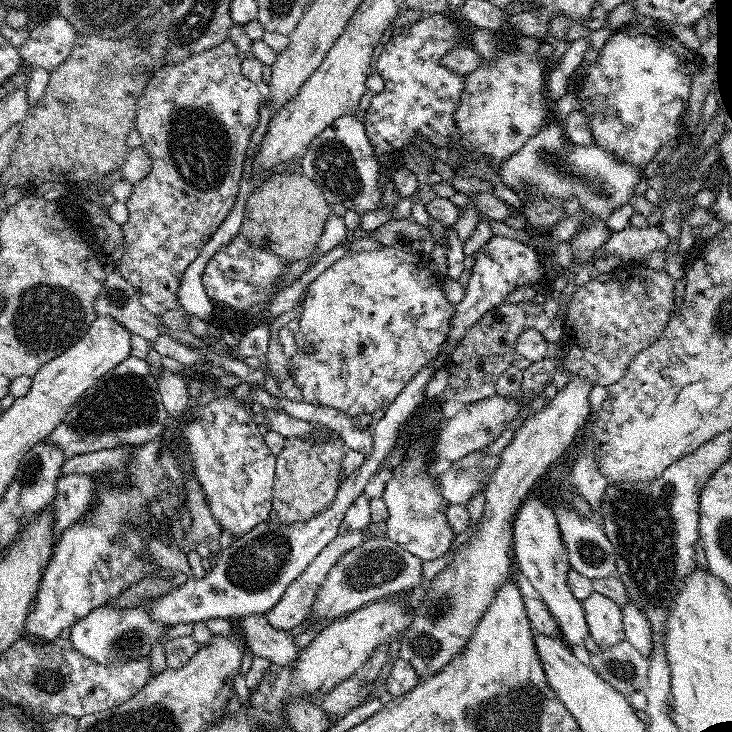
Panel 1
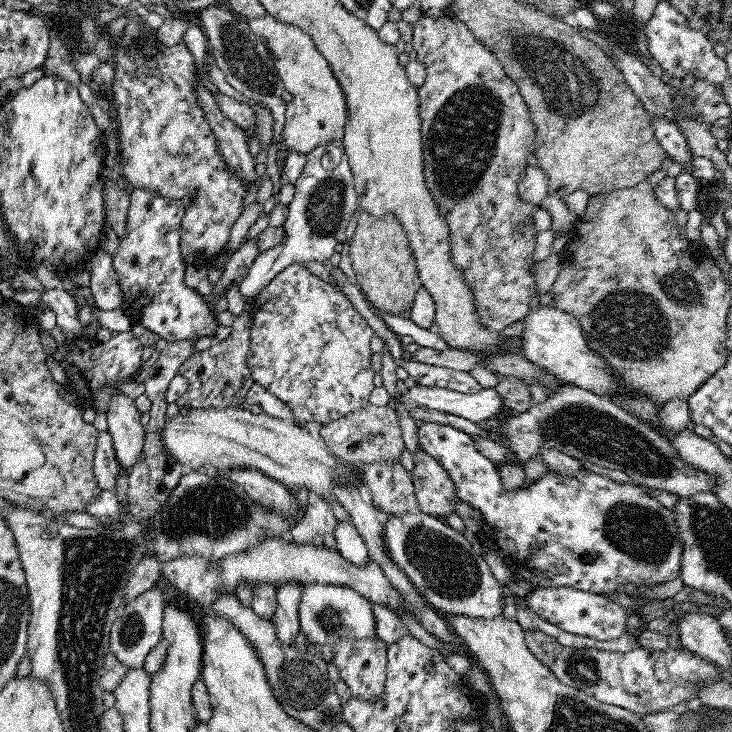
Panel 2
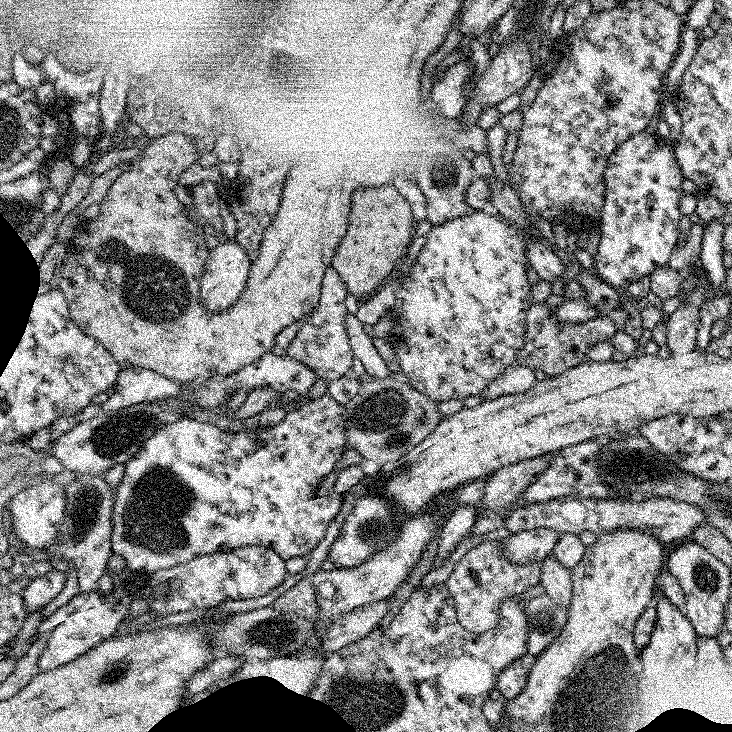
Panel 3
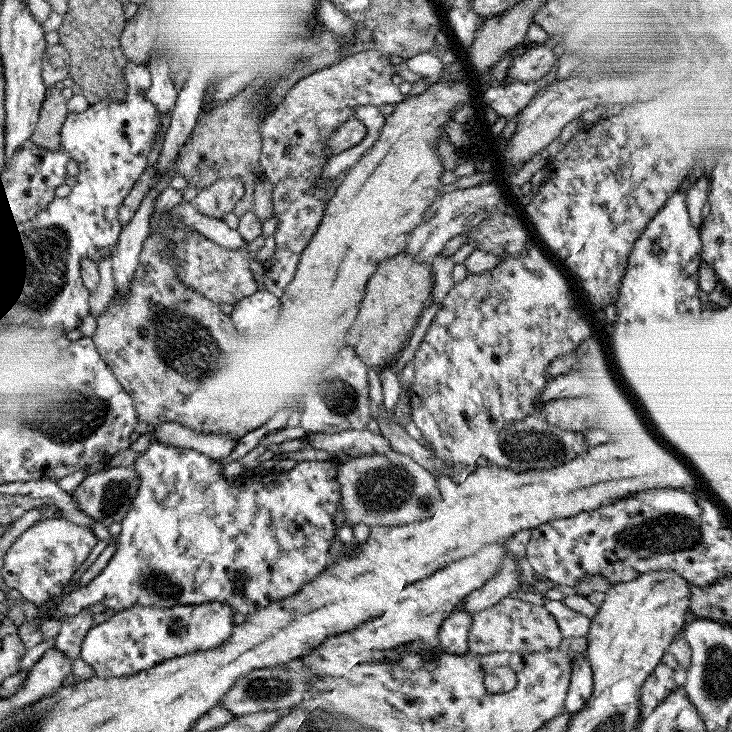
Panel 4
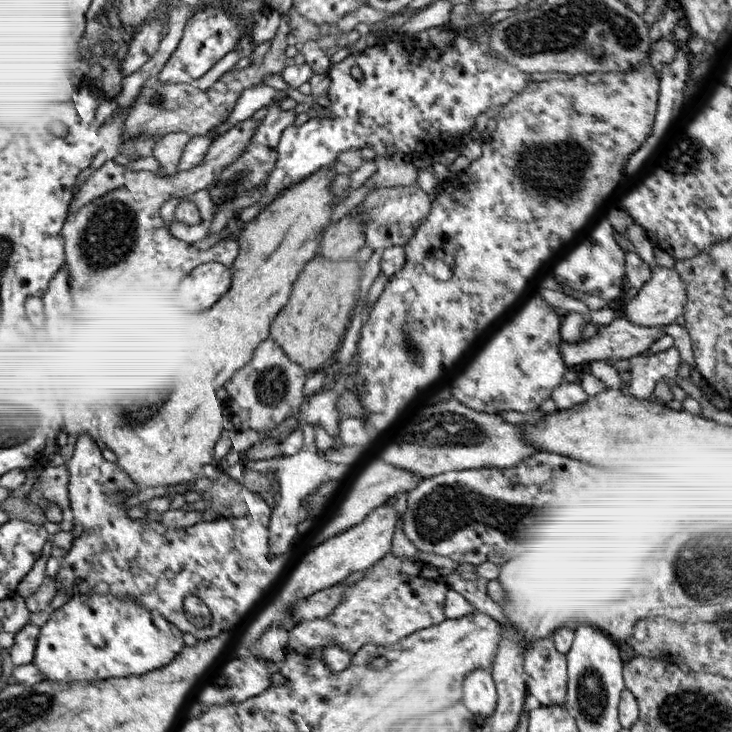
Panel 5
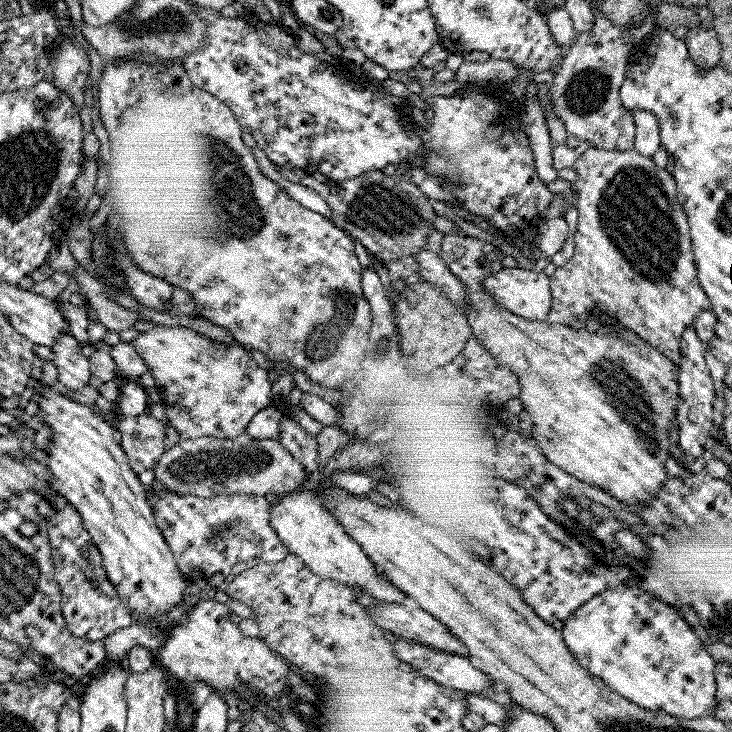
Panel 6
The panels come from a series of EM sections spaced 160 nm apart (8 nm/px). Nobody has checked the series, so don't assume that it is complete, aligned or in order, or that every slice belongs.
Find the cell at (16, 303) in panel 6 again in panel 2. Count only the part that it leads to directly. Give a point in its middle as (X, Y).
(125, 423)

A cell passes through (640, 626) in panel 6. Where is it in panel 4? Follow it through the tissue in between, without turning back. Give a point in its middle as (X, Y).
(133, 640)

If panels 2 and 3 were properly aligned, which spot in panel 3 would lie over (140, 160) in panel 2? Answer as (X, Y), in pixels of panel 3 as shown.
(638, 113)

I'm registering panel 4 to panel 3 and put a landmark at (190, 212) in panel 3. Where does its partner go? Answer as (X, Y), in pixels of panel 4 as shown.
(216, 278)

